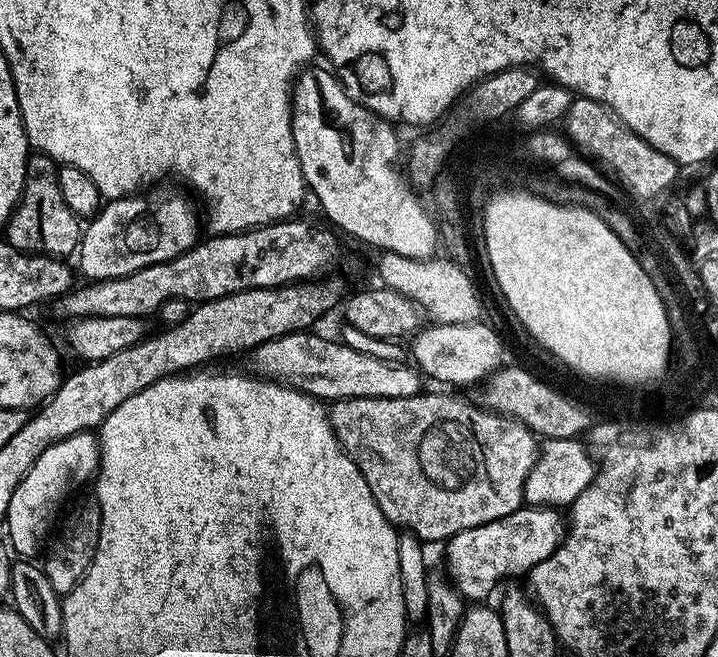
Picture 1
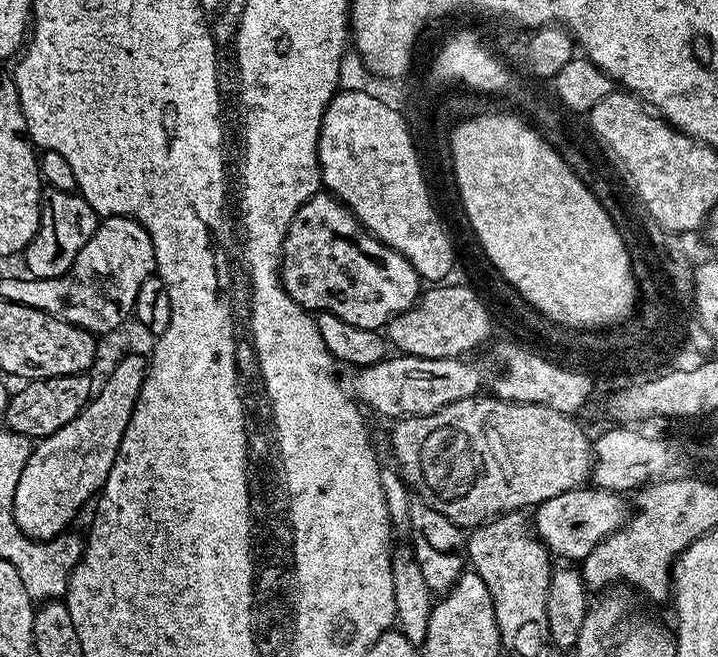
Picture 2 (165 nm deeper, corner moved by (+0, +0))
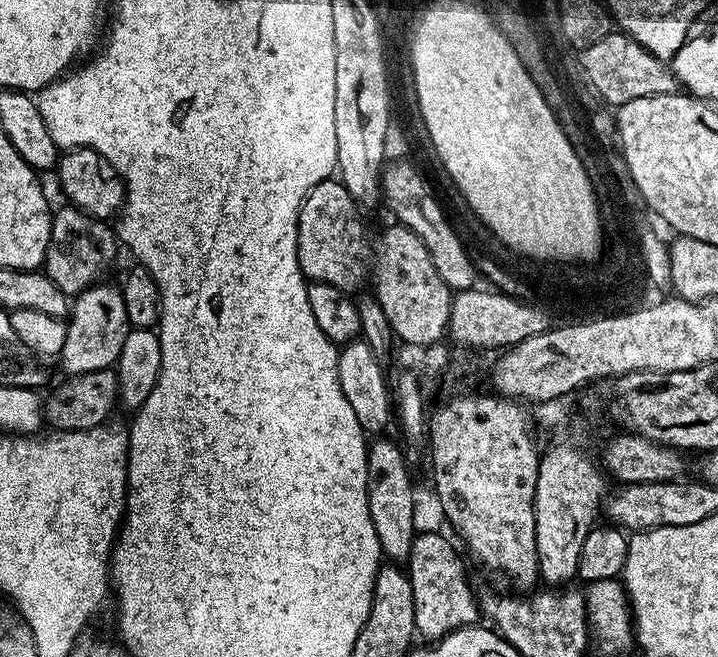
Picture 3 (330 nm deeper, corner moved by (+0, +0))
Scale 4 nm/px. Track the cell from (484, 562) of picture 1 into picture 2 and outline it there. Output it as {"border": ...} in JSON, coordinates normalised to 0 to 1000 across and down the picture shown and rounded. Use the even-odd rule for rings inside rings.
{"border":[[[809,740],[799,746],[788,746],[788,752],[776,752],[772,758],[745,769],[744,808],[758,823],[758,833],[770,848],[781,846],[786,851],[781,854],[786,855],[812,855],[822,843],[822,837],[833,831],[833,825],[838,825],[850,811],[864,805],[869,793],[875,790],[877,773],[869,769],[869,761],[870,756],[862,749],[851,749],[829,740]]]}

